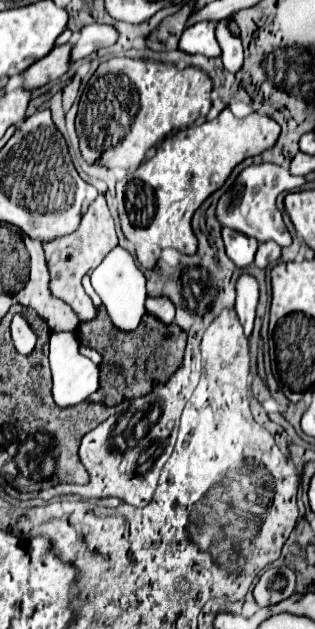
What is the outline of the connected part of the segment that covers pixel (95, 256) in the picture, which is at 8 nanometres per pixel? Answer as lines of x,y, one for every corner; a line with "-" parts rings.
100,194
84,214
80,226
76,232
68,236
54,238
50,242
44,242
44,252
46,252
46,262
50,268
50,292
52,296
64,300
66,304
72,306
72,310
80,316
80,322
92,320
92,316
98,314
98,308
92,304
88,294
82,288
82,278
88,270
94,270
106,254
116,246
116,230
114,230
114,218
108,210
104,194

